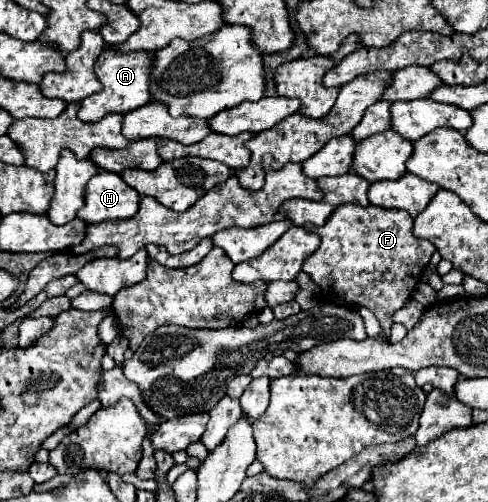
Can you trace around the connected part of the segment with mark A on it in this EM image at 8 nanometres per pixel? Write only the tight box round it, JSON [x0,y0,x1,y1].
[78,47,154,123]

